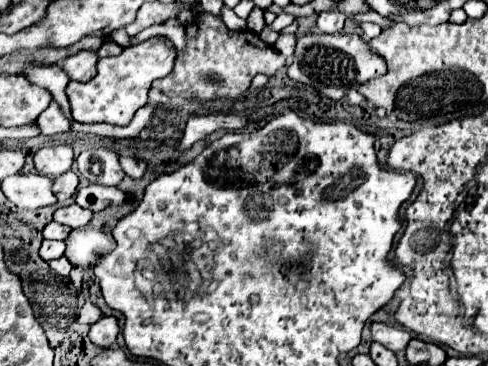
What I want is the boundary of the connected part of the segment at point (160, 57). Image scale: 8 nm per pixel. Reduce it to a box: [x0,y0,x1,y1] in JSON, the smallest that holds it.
[66,36,176,126]

